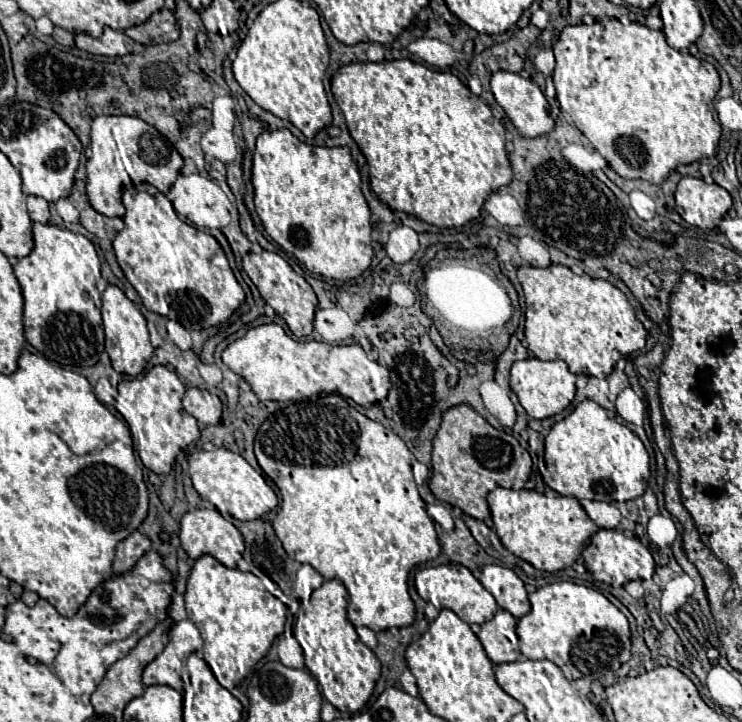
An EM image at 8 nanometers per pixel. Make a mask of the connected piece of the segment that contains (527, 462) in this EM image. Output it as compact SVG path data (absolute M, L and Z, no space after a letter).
M453 406L443 414L439 432L433 438L433 476L431 476L429 488L435 494L435 498L461 508L463 514L473 516L477 520L487 520L491 518L491 512L487 506L487 494L497 486L521 490L531 474L531 466L532 459L529 452L521 448L521 444L511 434L493 428L471 406Z

